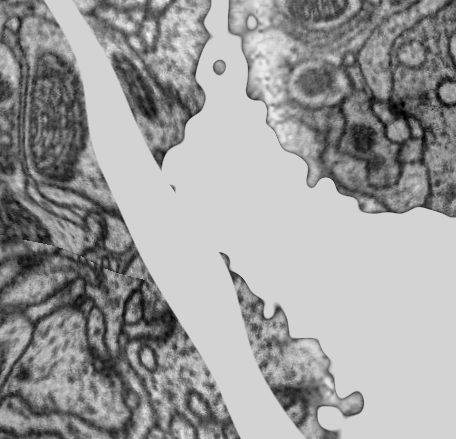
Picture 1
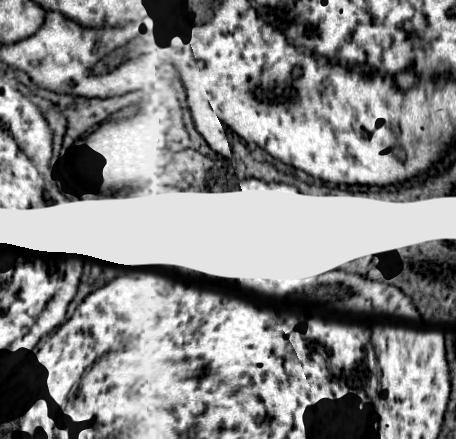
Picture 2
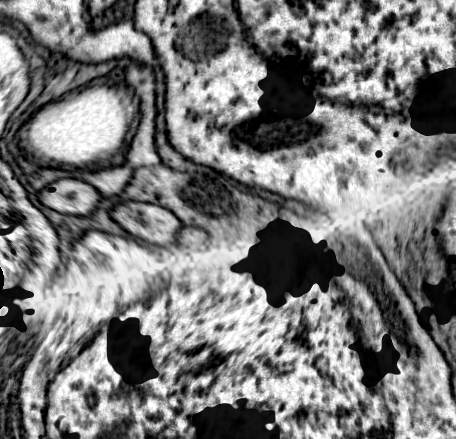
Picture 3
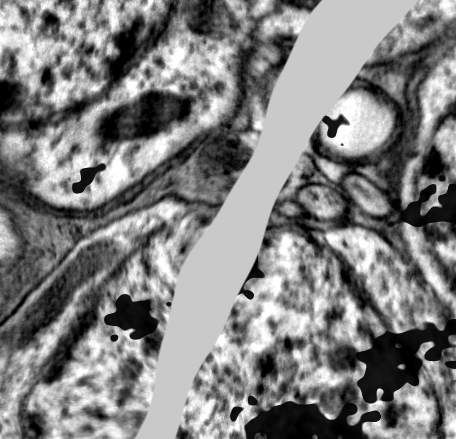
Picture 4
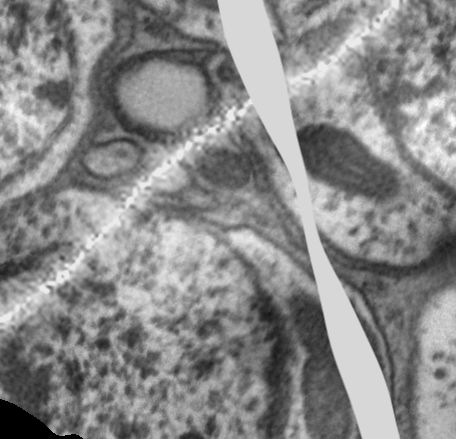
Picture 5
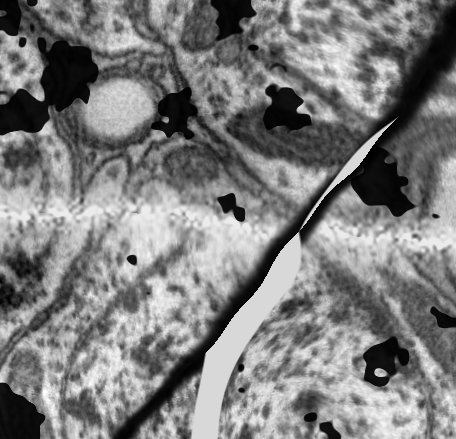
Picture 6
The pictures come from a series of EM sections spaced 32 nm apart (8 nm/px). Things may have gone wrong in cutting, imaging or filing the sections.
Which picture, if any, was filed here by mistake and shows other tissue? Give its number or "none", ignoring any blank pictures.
1

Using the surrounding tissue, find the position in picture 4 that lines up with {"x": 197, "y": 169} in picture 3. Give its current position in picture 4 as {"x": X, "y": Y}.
{"x": 223, "y": 134}

